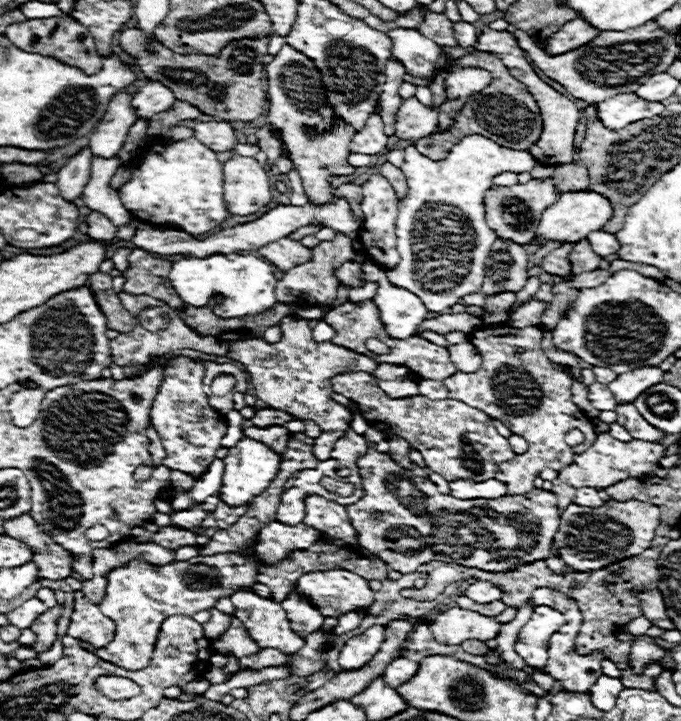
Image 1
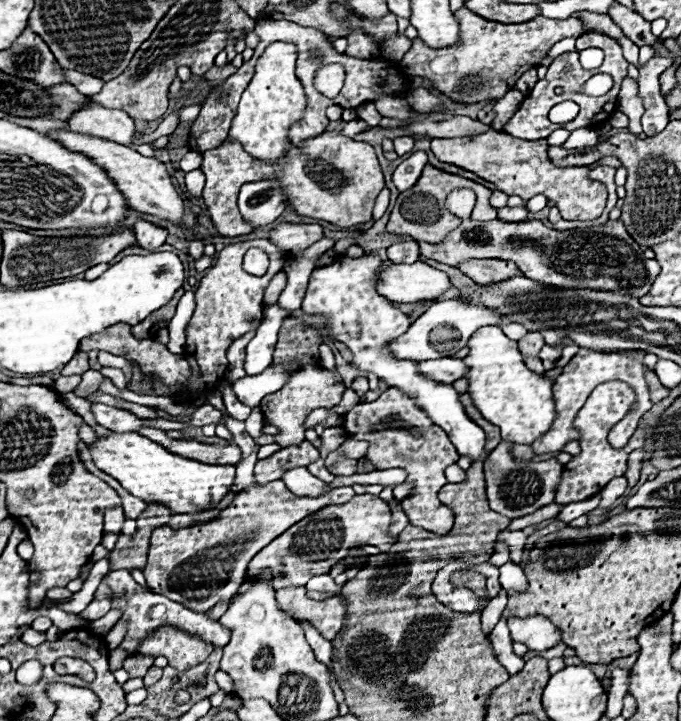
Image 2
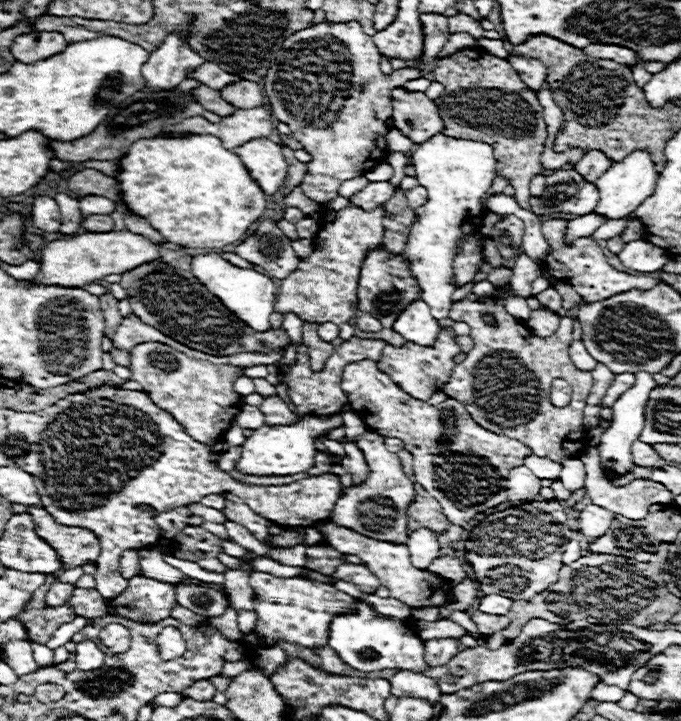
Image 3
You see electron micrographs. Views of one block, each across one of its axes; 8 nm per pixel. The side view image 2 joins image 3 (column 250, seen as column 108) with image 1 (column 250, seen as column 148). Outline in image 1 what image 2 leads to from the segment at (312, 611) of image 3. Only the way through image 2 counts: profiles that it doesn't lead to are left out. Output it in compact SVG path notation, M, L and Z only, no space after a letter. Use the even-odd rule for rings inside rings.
M238 590L230 600L236 606L234 616L242 620L252 638L260 642L260 648L274 648L284 654L302 650L304 638L290 630L286 612L278 602L262 598L252 590Z

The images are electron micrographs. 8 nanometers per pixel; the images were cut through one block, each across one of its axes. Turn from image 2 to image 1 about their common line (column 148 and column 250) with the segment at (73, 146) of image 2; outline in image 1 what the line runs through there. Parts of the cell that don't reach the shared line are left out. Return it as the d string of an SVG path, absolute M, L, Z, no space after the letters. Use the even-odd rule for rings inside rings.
M232 156L224 164L224 204L230 216L254 214L270 198L270 178L258 160Z

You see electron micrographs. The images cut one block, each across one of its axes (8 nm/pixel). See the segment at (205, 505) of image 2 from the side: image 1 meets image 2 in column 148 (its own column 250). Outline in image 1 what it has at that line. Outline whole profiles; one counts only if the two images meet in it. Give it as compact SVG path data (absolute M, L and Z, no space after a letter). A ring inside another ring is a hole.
M242 438L234 448L228 450L228 456L224 458L224 476L222 476L222 488L220 488L220 500L228 506L242 506L252 502L254 496L262 494L262 490L268 488L268 484L274 480L276 472L280 470L280 458L276 452L272 452L268 446Z

